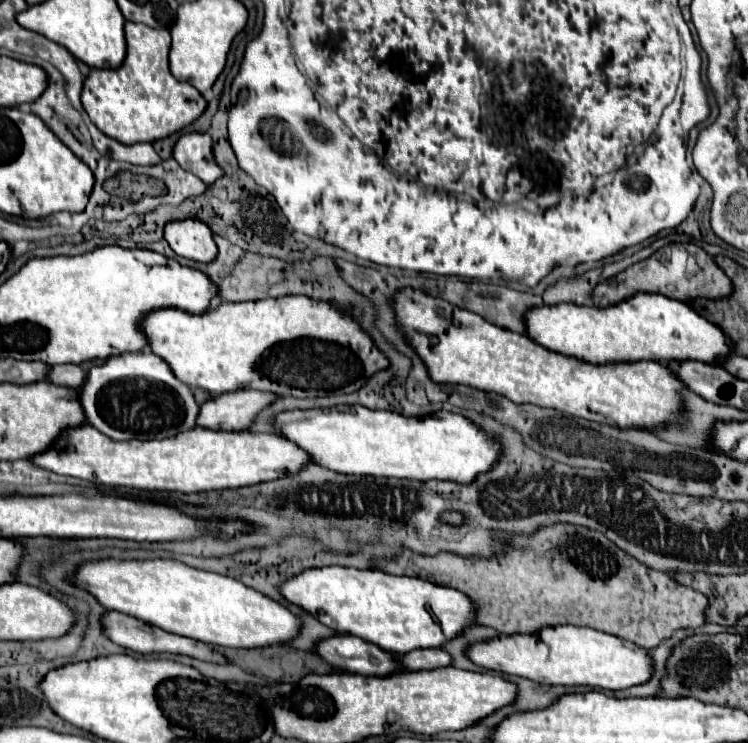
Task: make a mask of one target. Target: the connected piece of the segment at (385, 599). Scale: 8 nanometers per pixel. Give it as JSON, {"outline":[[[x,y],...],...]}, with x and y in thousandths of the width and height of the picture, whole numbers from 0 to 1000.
{"outline":[[[432,762],[432,764],[410,764],[400,775],[392,775],[373,791],[373,797],[394,816],[402,816],[418,832],[424,832],[437,845],[445,845],[453,853],[472,853],[517,878],[547,878],[555,872],[587,872],[600,859],[616,853],[616,848],[632,840],[632,813],[630,808],[598,789],[576,786],[563,778],[547,775],[525,775],[509,767],[480,767],[464,762]]]}

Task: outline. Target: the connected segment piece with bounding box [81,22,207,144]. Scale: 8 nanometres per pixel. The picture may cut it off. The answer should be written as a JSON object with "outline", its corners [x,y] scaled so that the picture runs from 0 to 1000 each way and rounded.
{"outline":[[[167,30],[167,57],[170,75],[156,94],[122,94],[111,110],[108,140],[140,183],[148,180],[164,194],[207,191],[239,178],[271,153],[274,132],[255,113],[234,108],[226,97],[226,40]]]}

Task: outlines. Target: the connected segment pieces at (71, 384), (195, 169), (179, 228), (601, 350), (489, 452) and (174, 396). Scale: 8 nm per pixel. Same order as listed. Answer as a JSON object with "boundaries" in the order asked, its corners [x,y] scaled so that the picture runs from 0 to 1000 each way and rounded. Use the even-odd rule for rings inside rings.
{"boundaries":[[[[84,490],[84,493],[68,493],[63,511],[79,520],[90,522],[106,522],[114,511],[114,501],[100,490]]],[[[269,178],[245,180],[231,197],[231,213],[245,229],[261,234],[274,248],[287,245],[298,234],[295,226],[285,215],[282,183],[277,178],[274,180]]],[[[234,296],[223,301],[221,323],[237,345],[271,355],[287,350],[293,339],[282,310],[269,296]]],[[[852,393],[836,406],[811,415],[771,409],[715,412],[702,423],[702,441],[705,452],[726,468],[795,490],[852,485],[956,487],[959,482],[977,476],[977,460],[972,452],[937,428],[921,409],[868,393]]],[[[445,546],[445,549],[418,549],[418,552],[389,552],[373,555],[365,560],[365,576],[378,590],[389,592],[405,608],[413,611],[416,622],[461,638],[477,641],[515,641],[515,643],[544,643],[544,646],[608,646],[616,651],[632,649],[640,635],[651,635],[659,630],[667,598],[635,576],[624,563],[606,555],[584,555],[557,563],[541,563],[531,555],[515,552],[493,552],[485,546]]],[[[199,471],[183,474],[183,476],[170,474],[170,479],[151,479],[151,482],[143,482],[135,493],[122,493],[111,522],[106,522],[106,544],[111,549],[114,565],[151,592],[175,592],[175,590],[218,592],[261,576],[261,563],[266,555],[266,544],[261,541],[255,522],[242,517],[231,506],[226,493]]]]}

